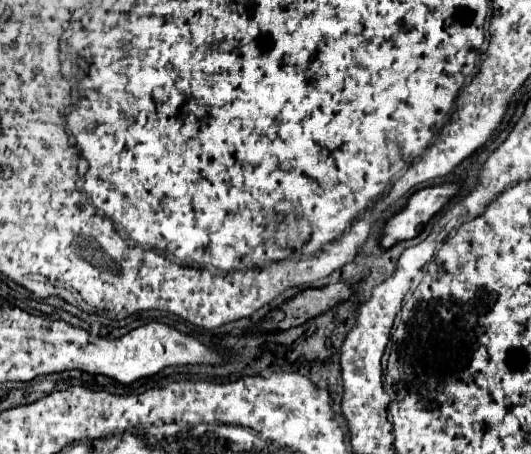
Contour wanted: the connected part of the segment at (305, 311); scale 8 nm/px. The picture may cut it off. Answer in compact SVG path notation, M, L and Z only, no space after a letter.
M344 282L328 284L324 288L306 288L300 294L286 300L284 304L280 304L280 310L284 312L284 320L278 322L278 328L288 330L294 326L300 326L306 320L330 310L338 302L348 300L350 296L352 296L352 290Z

